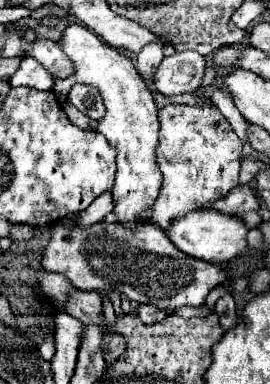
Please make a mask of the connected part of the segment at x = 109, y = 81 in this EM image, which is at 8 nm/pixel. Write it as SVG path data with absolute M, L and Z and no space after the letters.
M70 24L56 44L74 64L72 76L54 78L56 96L66 96L74 84L90 84L102 92L106 116L98 122L98 132L104 134L118 150L118 172L116 184L112 188L112 194L116 194L114 214L118 216L120 224L132 228L138 224L138 214L156 202L162 184L162 172L156 164L160 122L152 90L148 90L144 78L138 74L134 62L128 56L102 42L94 32L80 24Z

